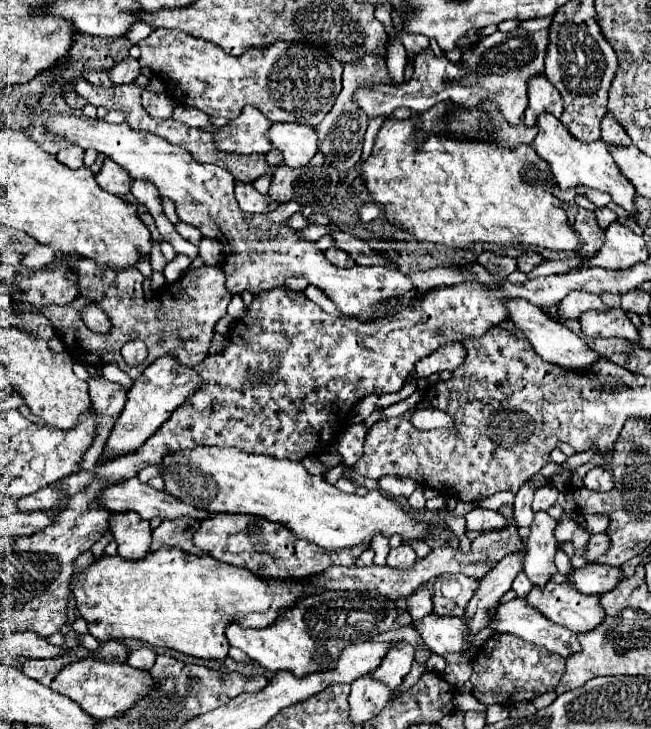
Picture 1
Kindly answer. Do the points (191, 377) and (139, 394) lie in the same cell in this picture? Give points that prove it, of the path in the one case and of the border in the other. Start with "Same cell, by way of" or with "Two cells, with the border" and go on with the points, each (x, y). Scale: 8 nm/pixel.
Same cell, by way of (188, 386), (157, 399), (140, 393)

